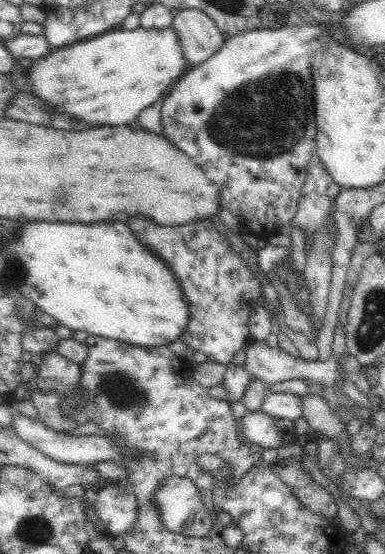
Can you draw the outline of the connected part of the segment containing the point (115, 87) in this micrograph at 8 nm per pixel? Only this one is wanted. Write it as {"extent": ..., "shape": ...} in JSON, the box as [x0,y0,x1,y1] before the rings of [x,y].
{"extent":[23,25,186,125],"shape":[[[173,25],[166,29],[145,30],[139,27],[133,31],[114,29],[104,33],[105,35],[97,35],[93,39],[52,49],[45,57],[31,60],[23,74],[32,94],[51,109],[61,111],[71,119],[79,119],[87,125],[123,125],[131,123],[145,107],[161,99],[163,93],[185,71],[186,59]]]}

